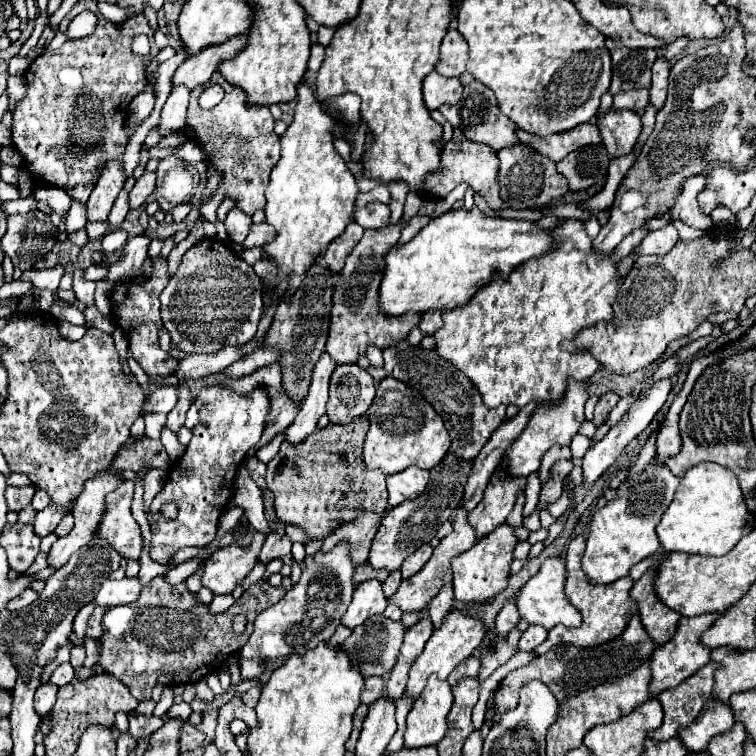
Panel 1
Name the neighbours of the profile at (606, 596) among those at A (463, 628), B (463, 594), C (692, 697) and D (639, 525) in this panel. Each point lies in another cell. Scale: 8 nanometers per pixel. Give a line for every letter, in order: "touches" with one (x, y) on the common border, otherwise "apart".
A: apart
B: apart
C: apart
D: touches (587, 576)

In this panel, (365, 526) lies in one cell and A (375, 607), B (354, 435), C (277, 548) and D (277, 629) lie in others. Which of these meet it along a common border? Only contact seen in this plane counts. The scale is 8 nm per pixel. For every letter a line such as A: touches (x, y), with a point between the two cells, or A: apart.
A: apart
B: touches (353, 520)
C: apart
D: touches (346, 546)

